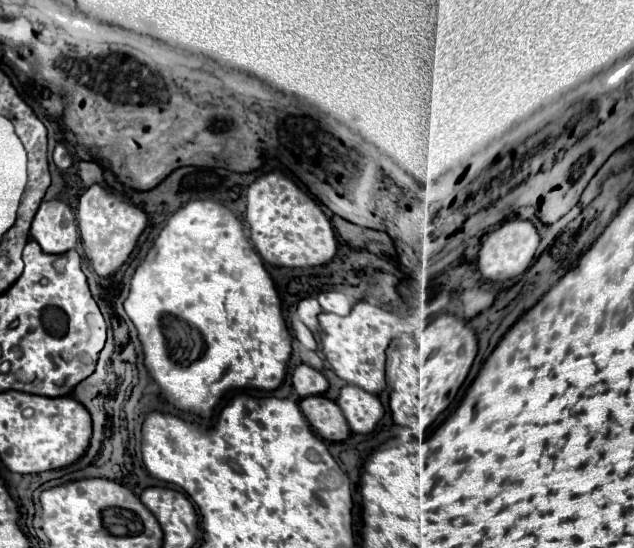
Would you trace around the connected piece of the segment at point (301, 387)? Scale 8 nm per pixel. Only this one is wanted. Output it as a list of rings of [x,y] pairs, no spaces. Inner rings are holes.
[[[300,364],[296,366],[294,374],[292,374],[292,386],[298,392],[298,396],[306,398],[306,396],[314,396],[314,394],[324,394],[328,388],[328,380],[322,376],[322,372]]]

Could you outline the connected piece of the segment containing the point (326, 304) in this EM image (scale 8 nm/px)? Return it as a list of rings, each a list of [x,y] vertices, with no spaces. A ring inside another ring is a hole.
[[[330,290],[330,292],[322,292],[318,296],[318,302],[322,306],[324,312],[334,312],[334,314],[340,314],[340,316],[346,316],[350,314],[354,302],[348,300],[346,294],[338,292],[338,290]]]

